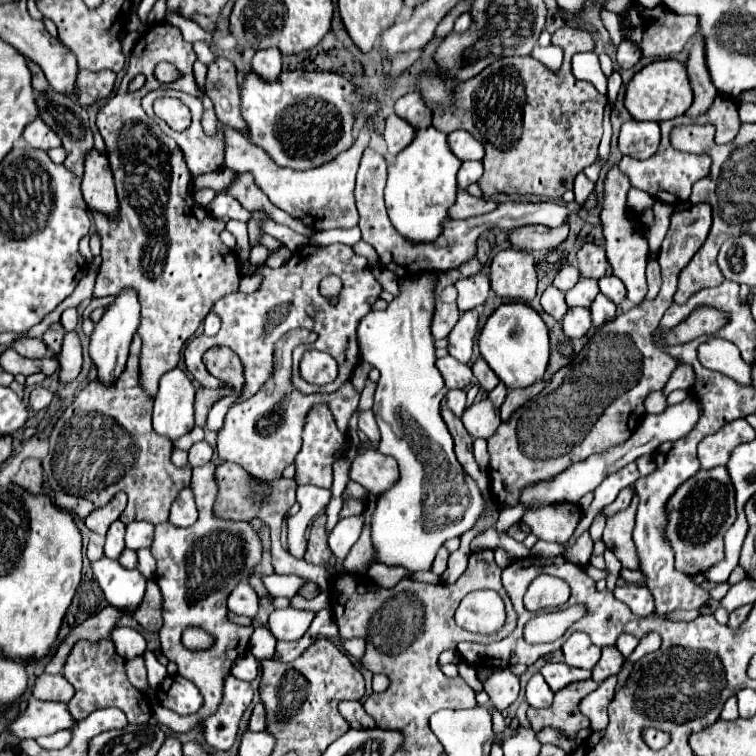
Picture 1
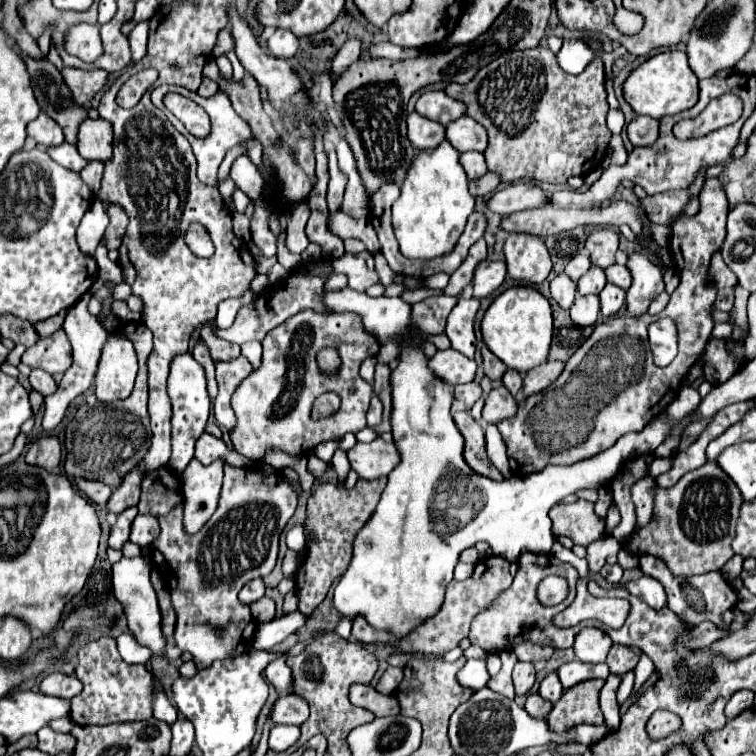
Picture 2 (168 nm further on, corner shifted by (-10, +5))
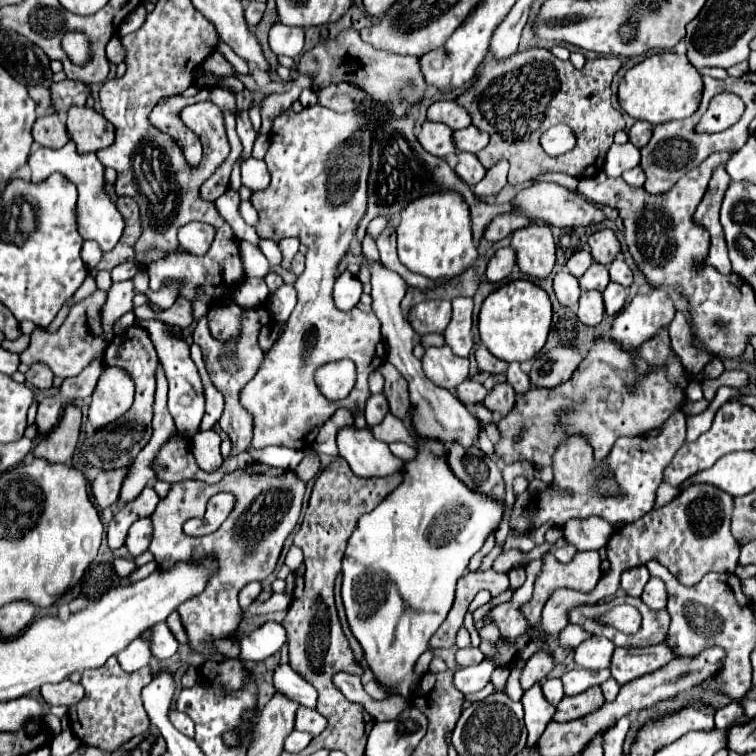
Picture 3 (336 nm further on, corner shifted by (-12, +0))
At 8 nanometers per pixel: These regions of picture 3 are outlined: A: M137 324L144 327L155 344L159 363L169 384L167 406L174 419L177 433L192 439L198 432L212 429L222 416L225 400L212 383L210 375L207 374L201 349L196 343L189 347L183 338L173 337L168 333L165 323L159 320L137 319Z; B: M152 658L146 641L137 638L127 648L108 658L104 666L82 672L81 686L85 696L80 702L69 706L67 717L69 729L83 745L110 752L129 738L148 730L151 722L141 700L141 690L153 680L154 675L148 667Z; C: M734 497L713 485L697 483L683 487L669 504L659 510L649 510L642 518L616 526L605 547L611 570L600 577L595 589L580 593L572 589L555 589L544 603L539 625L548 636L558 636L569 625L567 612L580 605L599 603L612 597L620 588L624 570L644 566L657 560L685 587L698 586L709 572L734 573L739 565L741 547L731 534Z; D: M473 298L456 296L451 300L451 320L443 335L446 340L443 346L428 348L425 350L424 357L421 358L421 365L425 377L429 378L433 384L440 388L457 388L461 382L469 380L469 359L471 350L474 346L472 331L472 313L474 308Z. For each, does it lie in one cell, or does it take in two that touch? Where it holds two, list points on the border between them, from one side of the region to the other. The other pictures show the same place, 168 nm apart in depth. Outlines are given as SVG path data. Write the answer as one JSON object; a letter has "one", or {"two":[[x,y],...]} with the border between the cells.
{"A":{"two":[[191,347],[190,356],[201,379],[205,404],[200,422],[201,430]]},"B":{"two":[[116,655],[115,657],[119,665],[125,671],[132,672],[147,666]]},"C":"one","D":{"two":[[446,344],[454,353],[467,358]]}}

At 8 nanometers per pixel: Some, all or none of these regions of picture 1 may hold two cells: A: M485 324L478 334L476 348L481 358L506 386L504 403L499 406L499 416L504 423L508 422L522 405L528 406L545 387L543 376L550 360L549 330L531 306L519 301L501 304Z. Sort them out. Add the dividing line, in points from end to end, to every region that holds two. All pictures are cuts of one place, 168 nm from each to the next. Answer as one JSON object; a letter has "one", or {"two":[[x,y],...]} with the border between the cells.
{"A":{"two":[[542,381],[536,381],[522,388],[507,389]]}}

